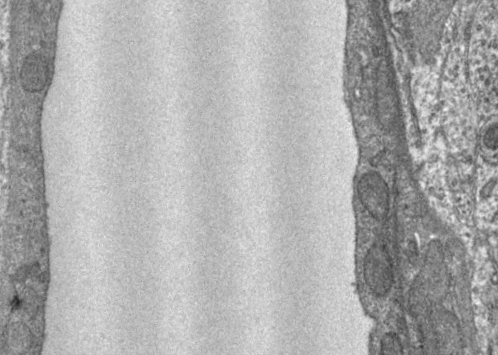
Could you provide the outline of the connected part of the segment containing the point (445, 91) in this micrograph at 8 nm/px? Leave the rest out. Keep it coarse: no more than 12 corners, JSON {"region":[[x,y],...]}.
{"region":[[457,20],[440,85],[441,131],[463,182],[480,136],[467,71],[468,28]]}

